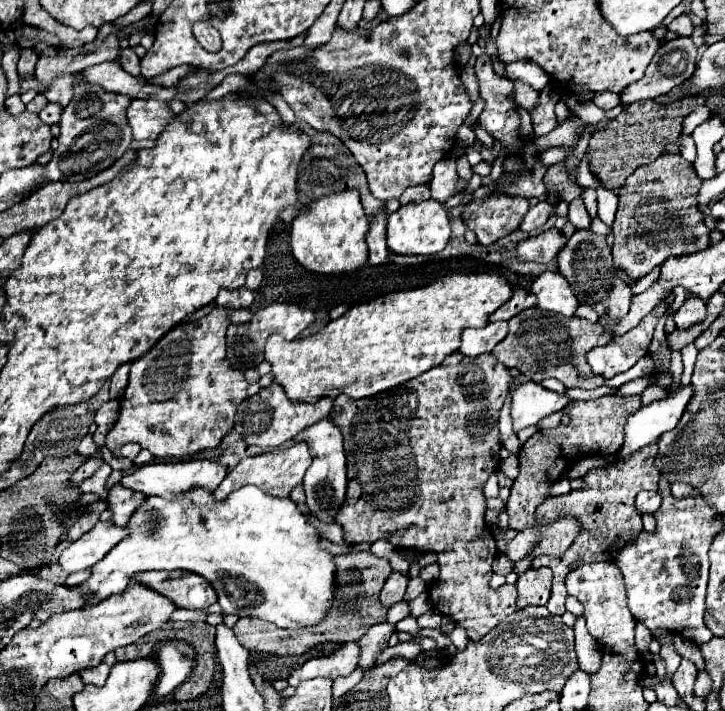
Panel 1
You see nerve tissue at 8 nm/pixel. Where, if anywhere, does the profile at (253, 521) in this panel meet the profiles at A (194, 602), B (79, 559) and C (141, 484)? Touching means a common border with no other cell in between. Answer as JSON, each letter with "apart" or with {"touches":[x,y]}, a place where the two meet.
{"A":{"touches":[183,570]},"B":{"touches":[114,546]},"C":{"touches":[180,494]}}

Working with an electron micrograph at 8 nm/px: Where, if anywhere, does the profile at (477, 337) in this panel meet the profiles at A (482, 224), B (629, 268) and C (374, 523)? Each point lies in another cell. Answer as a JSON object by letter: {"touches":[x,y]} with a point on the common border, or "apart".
{"A":"apart","B":"apart","C":{"touches":[472,356]}}

